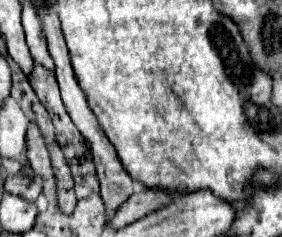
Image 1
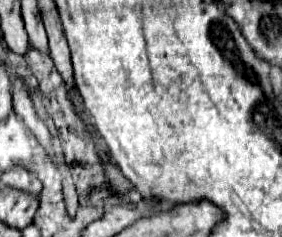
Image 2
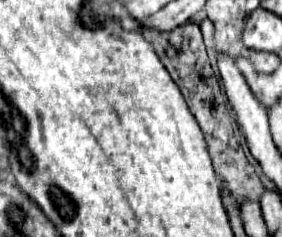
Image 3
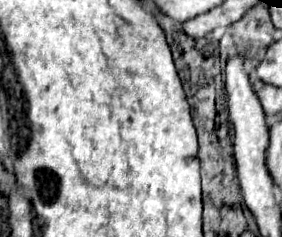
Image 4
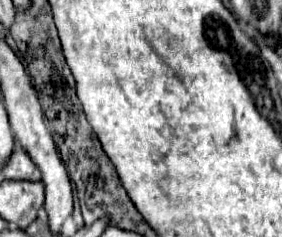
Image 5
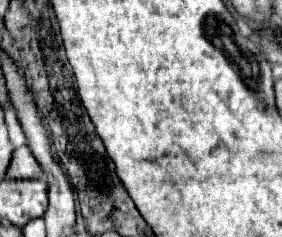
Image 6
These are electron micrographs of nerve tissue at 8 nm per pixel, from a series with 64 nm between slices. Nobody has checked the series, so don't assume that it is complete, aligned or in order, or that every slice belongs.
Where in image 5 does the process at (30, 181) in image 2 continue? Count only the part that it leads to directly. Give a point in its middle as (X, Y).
(19, 166)

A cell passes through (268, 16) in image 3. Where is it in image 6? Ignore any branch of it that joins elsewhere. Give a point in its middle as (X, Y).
(17, 202)

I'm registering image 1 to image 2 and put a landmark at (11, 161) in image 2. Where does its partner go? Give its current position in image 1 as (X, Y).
(12, 162)

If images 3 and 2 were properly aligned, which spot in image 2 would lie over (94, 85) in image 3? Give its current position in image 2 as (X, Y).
(187, 153)

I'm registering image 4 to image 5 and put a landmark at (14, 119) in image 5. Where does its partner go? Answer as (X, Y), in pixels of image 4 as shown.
(265, 146)

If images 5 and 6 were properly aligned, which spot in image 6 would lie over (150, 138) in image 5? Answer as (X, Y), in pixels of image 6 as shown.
(149, 138)

